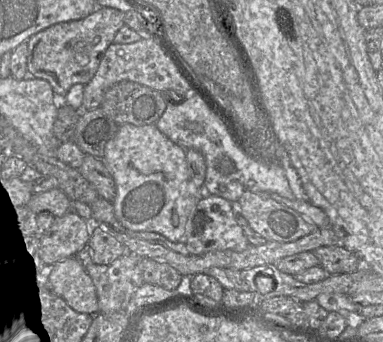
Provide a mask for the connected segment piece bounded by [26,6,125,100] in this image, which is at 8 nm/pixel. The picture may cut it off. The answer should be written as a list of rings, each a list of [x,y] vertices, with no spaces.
[[[99,7],[87,17],[54,24],[28,38],[28,76],[46,80],[58,99],[63,99],[74,84],[87,84],[98,70],[100,61],[114,42],[117,31],[125,25],[122,11]]]

